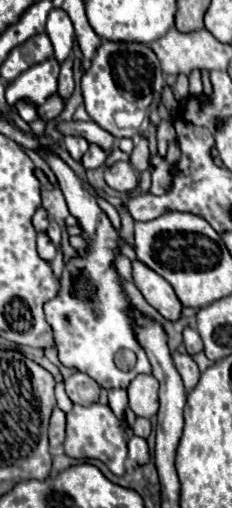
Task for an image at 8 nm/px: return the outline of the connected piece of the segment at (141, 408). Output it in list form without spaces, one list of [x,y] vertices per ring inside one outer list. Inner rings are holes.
[[[138,375],[128,387],[130,409],[138,417],[152,417],[158,413],[158,379],[154,375]]]

